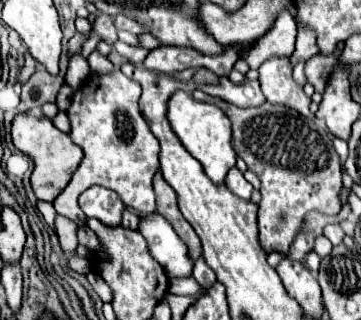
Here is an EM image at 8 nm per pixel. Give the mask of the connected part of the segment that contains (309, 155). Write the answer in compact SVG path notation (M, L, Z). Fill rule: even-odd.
M193 90L191 94L199 102L219 106L229 116L233 124L233 150L261 180L261 202L257 218L259 242L267 254L279 252L287 256L289 246L305 224L307 212L315 210L327 216L339 214L339 188L343 186L341 164L327 130L319 122L309 120L295 110L273 106L269 102L257 108L237 108L201 90ZM313 186L317 186L317 190L313 190Z

